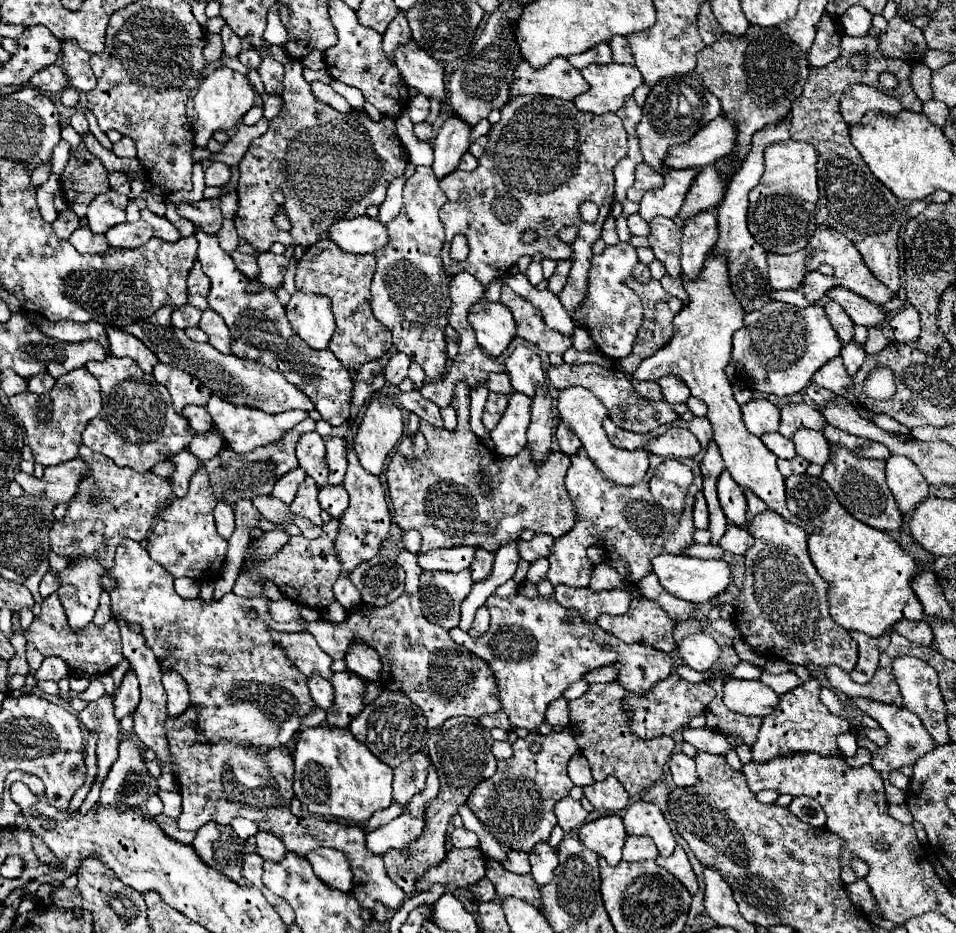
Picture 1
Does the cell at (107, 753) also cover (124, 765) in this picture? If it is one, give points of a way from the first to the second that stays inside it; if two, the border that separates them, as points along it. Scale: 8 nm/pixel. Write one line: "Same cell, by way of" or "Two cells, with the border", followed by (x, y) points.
Two cells, with the border (98, 804), (102, 785), (107, 779), (114, 761), (118, 758), (120, 739)

